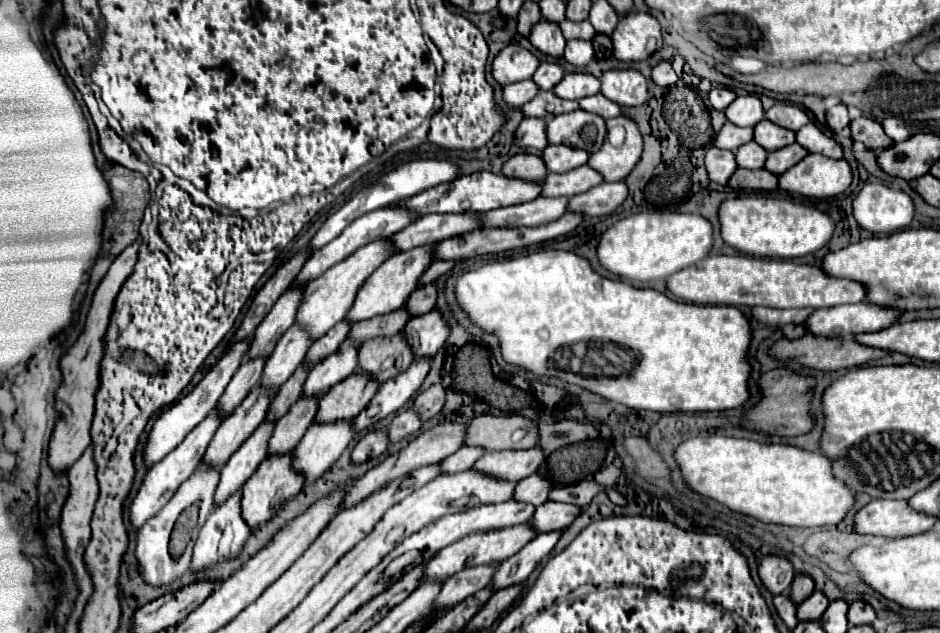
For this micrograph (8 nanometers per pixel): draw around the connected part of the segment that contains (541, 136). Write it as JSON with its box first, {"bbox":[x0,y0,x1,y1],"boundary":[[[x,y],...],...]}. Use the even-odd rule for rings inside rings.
{"bbox":[514,117,548,151],"boundary":[[[524,117],[514,135],[514,143],[518,147],[532,147],[532,149],[542,151],[548,145],[546,121],[540,117]]]}

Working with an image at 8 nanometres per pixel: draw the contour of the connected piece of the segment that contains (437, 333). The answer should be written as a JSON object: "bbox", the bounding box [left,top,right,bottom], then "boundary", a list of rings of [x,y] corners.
{"bbox":[404,309,450,357],"boundary":[[[432,309],[428,315],[412,317],[406,323],[404,333],[416,357],[434,357],[436,351],[446,343],[450,327],[444,315],[438,309]]]}

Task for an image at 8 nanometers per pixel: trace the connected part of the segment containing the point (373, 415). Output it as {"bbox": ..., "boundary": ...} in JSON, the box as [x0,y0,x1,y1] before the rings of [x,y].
{"bbox":[354,359,430,431],"boundary":[[[414,359],[406,371],[382,383],[368,407],[354,419],[356,431],[362,431],[380,421],[382,417],[398,411],[418,391],[418,387],[430,371],[430,363],[430,359]]]}

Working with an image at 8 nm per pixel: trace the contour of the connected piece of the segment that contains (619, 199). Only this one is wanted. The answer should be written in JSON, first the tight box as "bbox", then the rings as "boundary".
{"bbox":[568,181,628,217],"boundary":[[[624,181],[600,183],[586,193],[574,195],[568,203],[570,211],[584,213],[586,217],[604,217],[614,213],[628,197],[628,187]]]}

